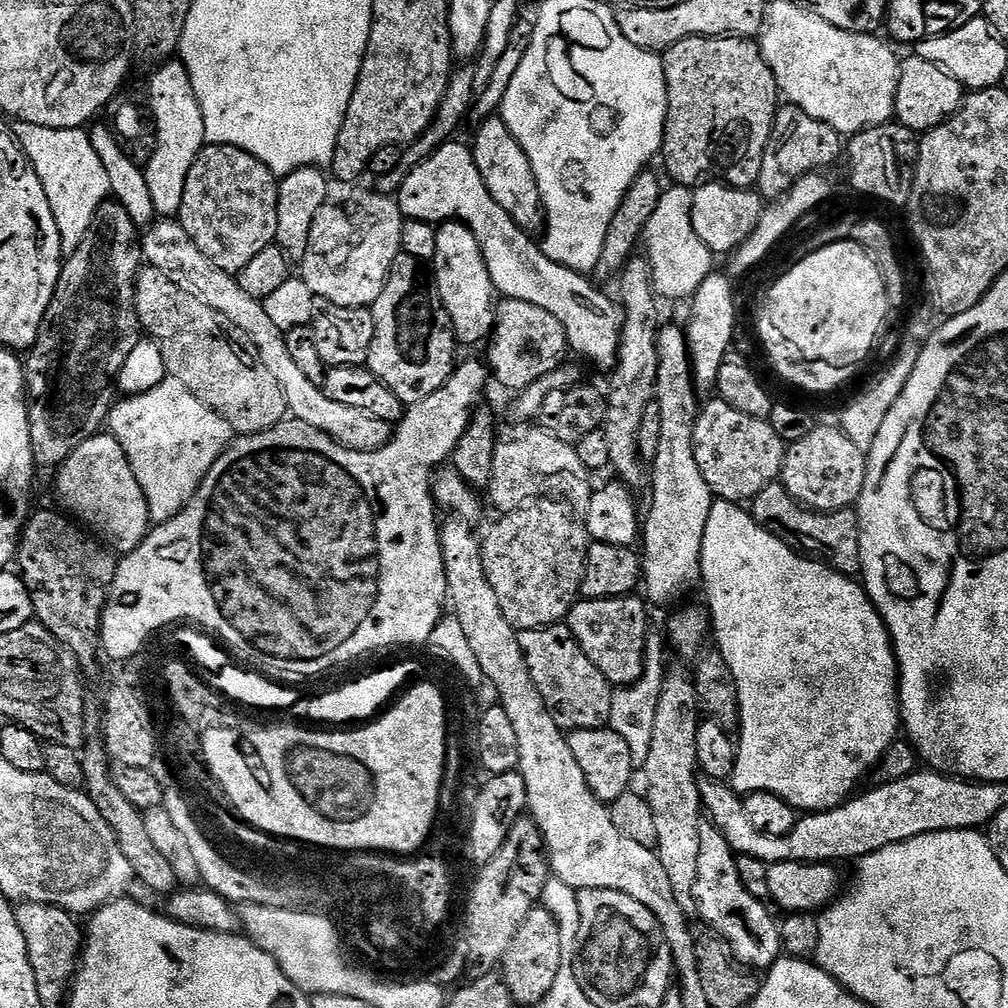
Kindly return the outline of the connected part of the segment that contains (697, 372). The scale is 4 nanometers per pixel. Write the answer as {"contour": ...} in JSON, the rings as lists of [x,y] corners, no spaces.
{"contour":[[[713,270],[691,296],[692,309],[688,312],[686,335],[691,358],[692,378],[697,393],[716,392],[718,370],[728,353],[733,351],[732,339],[736,336],[736,288],[728,276]]]}

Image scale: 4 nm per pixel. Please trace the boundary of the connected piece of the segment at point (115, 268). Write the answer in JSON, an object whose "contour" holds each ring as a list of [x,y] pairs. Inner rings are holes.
{"contour":[[[108,198],[98,206],[97,213],[94,214],[93,222],[90,223],[90,228],[86,231],[86,236],[82,239],[81,245],[63,261],[58,286],[54,290],[54,298],[46,310],[46,318],[40,327],[36,345],[27,353],[26,359],[23,361],[24,383],[28,398],[28,421],[30,422],[30,446],[34,450],[36,474],[41,481],[51,481],[62,465],[70,458],[70,454],[74,454],[74,450],[78,450],[78,446],[82,446],[82,442],[86,442],[90,437],[97,435],[105,427],[108,414],[112,411],[112,405],[118,396],[118,381],[122,366],[126,366],[126,358],[130,358],[130,354],[134,354],[134,346],[138,346],[138,342],[142,338],[140,319],[136,313],[136,276],[141,267],[141,229],[137,228],[135,222],[130,218],[130,214],[126,214],[126,210],[116,199]]]}

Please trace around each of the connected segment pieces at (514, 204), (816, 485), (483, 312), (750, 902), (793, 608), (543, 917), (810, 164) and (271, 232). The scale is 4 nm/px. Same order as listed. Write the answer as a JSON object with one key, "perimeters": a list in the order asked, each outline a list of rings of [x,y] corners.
{"perimeters":[[[[499,115],[492,116],[489,120],[479,121],[480,129],[476,132],[476,137],[470,140],[472,157],[478,166],[478,174],[482,174],[482,182],[486,182],[486,190],[518,222],[518,226],[523,232],[536,234],[545,227],[544,203],[542,194],[538,190],[538,178],[534,178],[534,166],[530,166],[530,158],[526,150],[510,134],[510,126]]],[[[818,426],[806,434],[806,438],[787,445],[780,480],[788,493],[804,507],[814,508],[817,512],[837,512],[852,508],[859,501],[867,469],[867,455],[846,438],[840,427]]],[[[459,220],[447,221],[436,229],[438,250],[434,261],[434,279],[442,302],[452,319],[452,329],[457,341],[487,341],[496,324],[494,289],[490,282],[490,270],[486,270],[486,258],[478,246],[478,238]]],[[[711,822],[700,825],[698,849],[698,878],[694,886],[695,911],[713,928],[717,937],[732,948],[732,954],[749,970],[767,970],[781,959],[780,924],[768,913],[769,905],[759,896],[746,890],[739,873],[737,853],[732,851],[730,842]]],[[[717,499],[712,505],[712,513],[709,515],[701,546],[700,564],[702,588],[708,591],[706,607],[712,614],[714,644],[716,640],[715,647],[722,654],[722,658],[726,658],[726,666],[730,666],[730,674],[734,674],[734,682],[738,686],[740,736],[738,735],[736,765],[730,781],[732,789],[741,794],[749,792],[778,794],[778,798],[782,798],[792,808],[804,814],[836,808],[861,787],[859,784],[863,782],[864,775],[867,772],[869,775],[880,763],[882,757],[887,754],[889,746],[896,743],[902,728],[900,666],[896,662],[896,649],[892,647],[892,636],[888,633],[879,610],[864,591],[863,583],[859,579],[844,576],[828,565],[812,559],[811,556],[801,554],[792,545],[779,540],[763,528],[747,507],[731,500]]],[[[541,906],[532,908],[530,914],[526,914],[526,922],[518,926],[518,934],[514,934],[514,942],[510,942],[510,950],[506,950],[502,965],[504,981],[517,1005],[534,1006],[550,994],[550,986],[554,986],[554,978],[558,978],[562,958],[563,944],[558,922],[548,909]]],[[[785,103],[776,109],[776,121],[772,133],[760,152],[760,175],[755,177],[755,187],[765,201],[781,200],[803,176],[828,170],[824,168],[830,167],[839,156],[841,159],[840,133],[834,131],[826,122],[818,122],[818,118],[810,118],[806,110]]],[[[208,144],[186,174],[186,194],[178,217],[190,234],[190,242],[218,266],[238,274],[266,246],[276,243],[278,234],[278,177],[254,154],[225,144]]]]}

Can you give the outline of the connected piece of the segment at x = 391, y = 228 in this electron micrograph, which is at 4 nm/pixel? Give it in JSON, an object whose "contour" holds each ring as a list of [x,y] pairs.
{"contour":[[[375,190],[362,192],[342,206],[325,205],[314,218],[309,245],[300,261],[300,267],[302,267],[300,278],[306,282],[306,286],[310,287],[312,295],[317,299],[351,308],[371,307],[385,288],[394,258],[401,255],[404,221],[399,203],[393,197],[384,196]]]}

